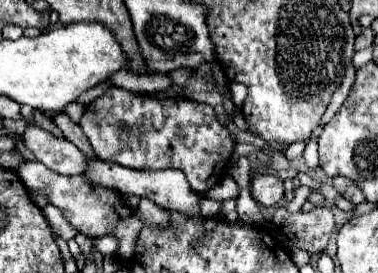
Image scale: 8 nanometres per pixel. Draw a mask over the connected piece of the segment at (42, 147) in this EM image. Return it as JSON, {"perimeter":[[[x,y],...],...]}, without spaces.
{"perimeter":[[[27,105],[21,106],[21,116],[29,122],[23,140],[25,146],[37,156],[41,164],[51,168],[57,174],[83,174],[87,168],[87,158],[83,156],[77,146],[73,146],[65,138],[55,138],[51,132],[41,130],[39,126],[31,124],[31,108]]]}

